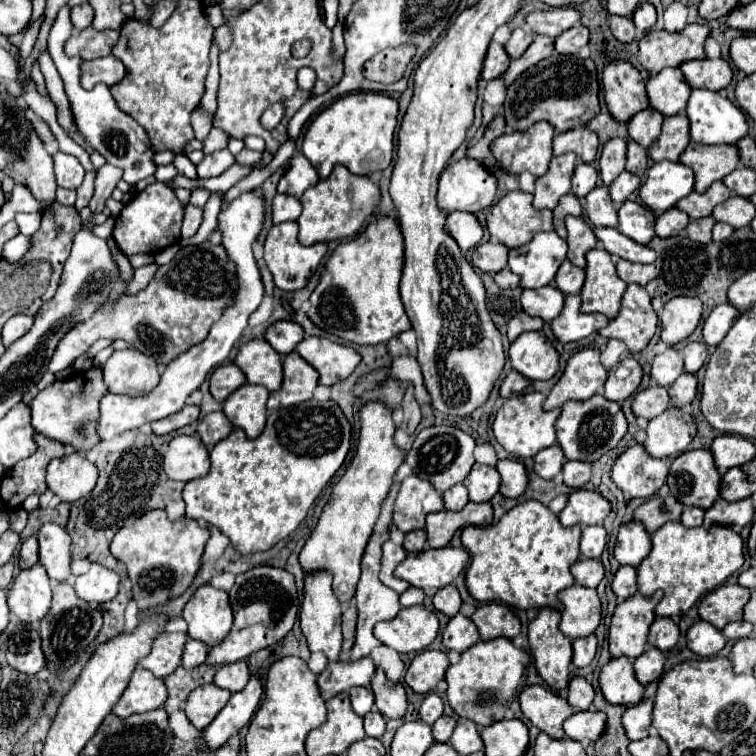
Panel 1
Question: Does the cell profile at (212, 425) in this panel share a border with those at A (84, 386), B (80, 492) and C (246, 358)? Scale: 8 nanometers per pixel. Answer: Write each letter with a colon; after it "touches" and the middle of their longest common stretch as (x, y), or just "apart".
A: apart
B: apart
C: apart

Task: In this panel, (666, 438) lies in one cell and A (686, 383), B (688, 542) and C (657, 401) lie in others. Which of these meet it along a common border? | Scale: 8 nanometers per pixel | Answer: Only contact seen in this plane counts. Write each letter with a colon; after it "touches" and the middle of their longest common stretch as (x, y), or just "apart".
A: touches (678, 407)
B: apart
C: touches (661, 413)

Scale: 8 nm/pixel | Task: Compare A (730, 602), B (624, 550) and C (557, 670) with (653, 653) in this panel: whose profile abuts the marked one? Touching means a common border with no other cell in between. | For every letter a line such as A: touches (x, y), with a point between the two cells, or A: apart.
A: apart
B: apart
C: apart

